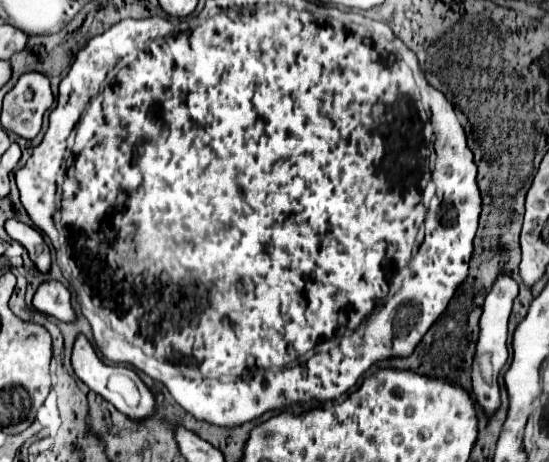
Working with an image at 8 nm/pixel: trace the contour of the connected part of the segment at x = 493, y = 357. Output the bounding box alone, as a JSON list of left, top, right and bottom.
[471,271,519,417]

